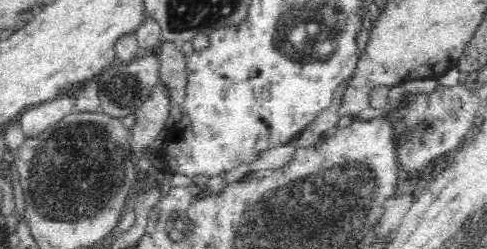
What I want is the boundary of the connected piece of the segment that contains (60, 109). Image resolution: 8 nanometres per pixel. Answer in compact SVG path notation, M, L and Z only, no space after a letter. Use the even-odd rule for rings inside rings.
M53 99L26 108L19 114L17 122L23 131L24 138L35 138L57 124L70 111L74 111L70 99Z

